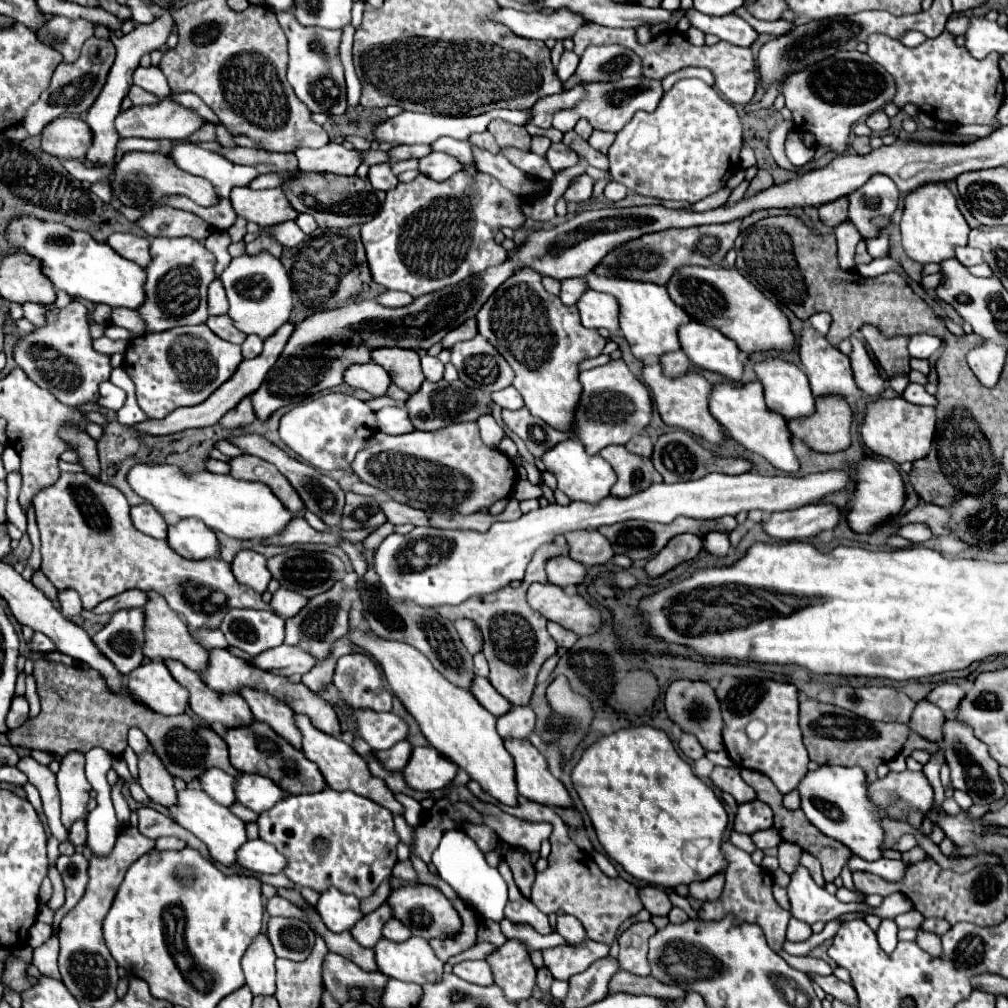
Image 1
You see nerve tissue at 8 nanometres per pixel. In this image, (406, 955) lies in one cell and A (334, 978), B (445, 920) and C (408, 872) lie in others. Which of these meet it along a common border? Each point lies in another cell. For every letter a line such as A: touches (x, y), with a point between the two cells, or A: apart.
A: touches (383, 973)
B: touches (419, 937)
C: apart

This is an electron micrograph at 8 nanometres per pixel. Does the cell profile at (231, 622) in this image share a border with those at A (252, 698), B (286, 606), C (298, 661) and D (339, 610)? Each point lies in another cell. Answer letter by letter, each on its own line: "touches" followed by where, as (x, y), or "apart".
A: apart
B: touches (278, 614)
C: touches (267, 649)
D: touches (284, 630)

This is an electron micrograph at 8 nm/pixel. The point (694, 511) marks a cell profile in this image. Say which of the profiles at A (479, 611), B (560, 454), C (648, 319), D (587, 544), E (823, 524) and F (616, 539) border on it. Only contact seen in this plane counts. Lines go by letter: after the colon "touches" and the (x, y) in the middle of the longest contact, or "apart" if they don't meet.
A: touches (471, 597)
B: touches (588, 502)
C: apart
D: touches (581, 529)
E: touches (794, 509)
F: touches (668, 522)

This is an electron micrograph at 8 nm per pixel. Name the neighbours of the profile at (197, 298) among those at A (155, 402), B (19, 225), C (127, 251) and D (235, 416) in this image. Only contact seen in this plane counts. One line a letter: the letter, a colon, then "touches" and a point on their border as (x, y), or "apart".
A: touches (176, 327)
B: touches (144, 289)
C: touches (150, 254)
D: apart

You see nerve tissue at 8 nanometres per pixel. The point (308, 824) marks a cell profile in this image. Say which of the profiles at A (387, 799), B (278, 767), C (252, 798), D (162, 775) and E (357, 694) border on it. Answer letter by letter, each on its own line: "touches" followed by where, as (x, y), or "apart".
A: touches (363, 796)
B: touches (306, 793)
C: touches (271, 805)
D: apart
E: apart

